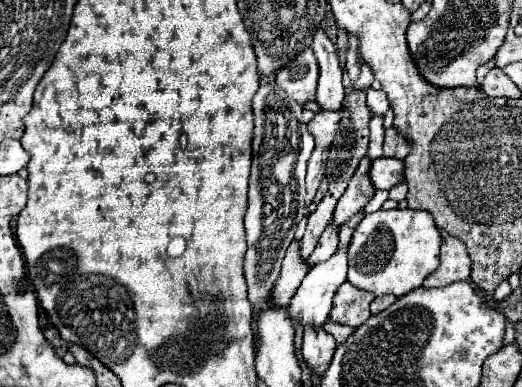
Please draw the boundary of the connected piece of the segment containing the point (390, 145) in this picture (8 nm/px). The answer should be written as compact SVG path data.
M389 127L385 131L383 155L385 157L397 157L401 161L409 155L409 143L407 143L407 139L405 137L397 137L397 131L393 131L393 127Z

